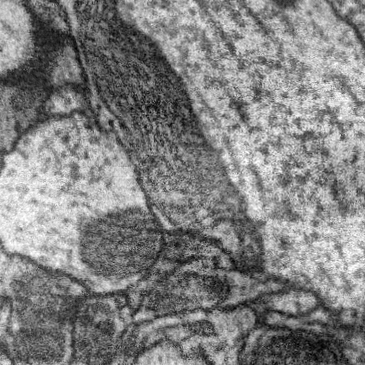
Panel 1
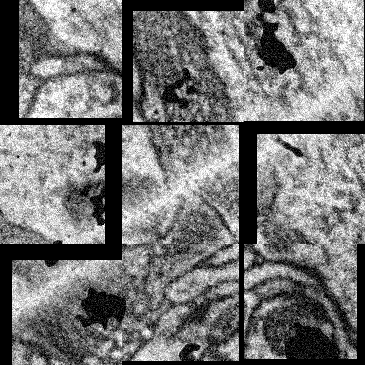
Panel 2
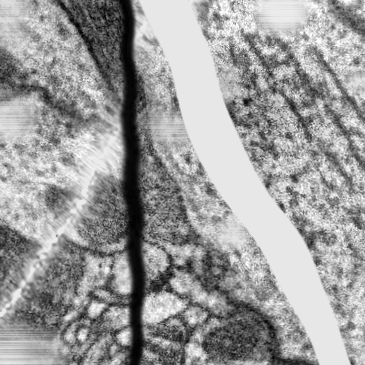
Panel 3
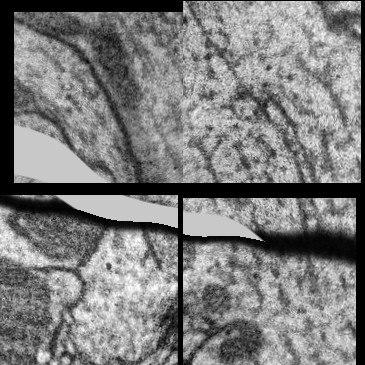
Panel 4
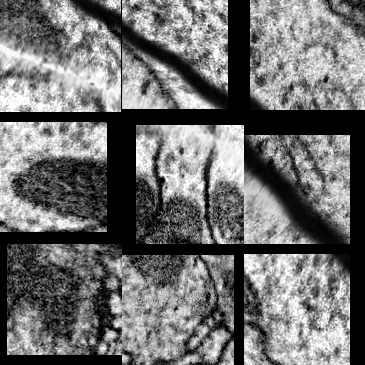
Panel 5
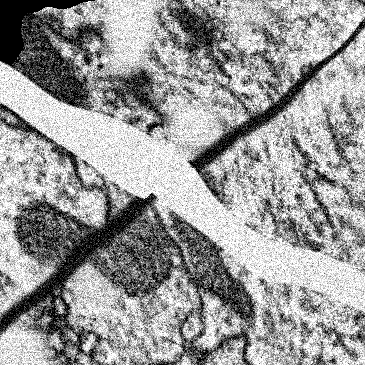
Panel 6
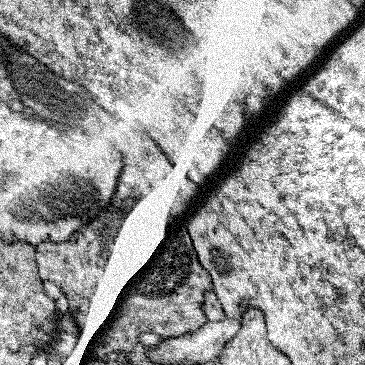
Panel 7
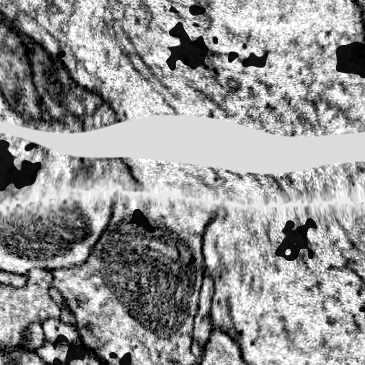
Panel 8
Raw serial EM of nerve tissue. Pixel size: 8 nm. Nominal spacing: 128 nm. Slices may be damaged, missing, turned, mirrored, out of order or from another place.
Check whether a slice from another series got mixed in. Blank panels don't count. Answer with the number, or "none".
none

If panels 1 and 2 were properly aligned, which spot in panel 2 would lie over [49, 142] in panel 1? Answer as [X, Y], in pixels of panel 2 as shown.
[86, 96]

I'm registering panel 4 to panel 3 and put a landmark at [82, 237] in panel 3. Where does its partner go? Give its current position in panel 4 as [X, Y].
[53, 261]

